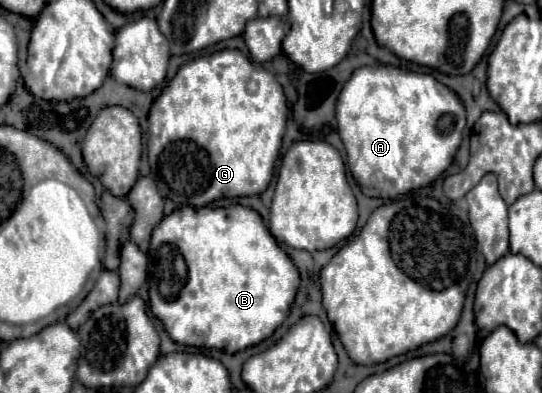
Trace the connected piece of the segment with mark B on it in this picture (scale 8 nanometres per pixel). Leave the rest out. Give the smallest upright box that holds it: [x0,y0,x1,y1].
[148,204,300,352]

